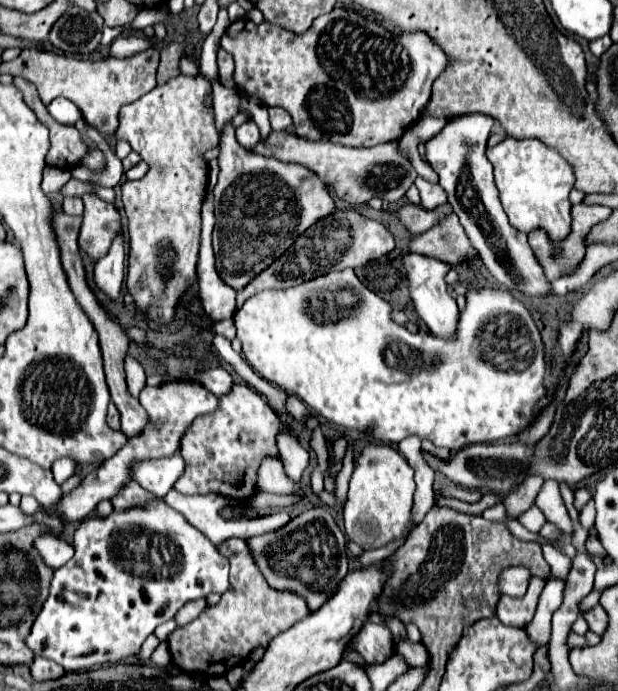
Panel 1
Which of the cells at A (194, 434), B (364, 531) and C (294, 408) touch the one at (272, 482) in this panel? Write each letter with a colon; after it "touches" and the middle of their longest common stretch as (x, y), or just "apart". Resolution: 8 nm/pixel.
A: touches (259, 469)
B: apart
C: apart

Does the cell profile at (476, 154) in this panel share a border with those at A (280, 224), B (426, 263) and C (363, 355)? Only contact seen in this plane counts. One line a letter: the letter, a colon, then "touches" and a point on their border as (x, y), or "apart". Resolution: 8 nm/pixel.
A: apart
B: apart
C: touches (504, 288)

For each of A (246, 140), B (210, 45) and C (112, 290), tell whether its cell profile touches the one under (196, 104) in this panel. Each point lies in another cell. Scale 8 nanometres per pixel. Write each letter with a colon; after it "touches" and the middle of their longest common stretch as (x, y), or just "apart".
A: apart
B: touches (205, 77)
C: touches (125, 259)

